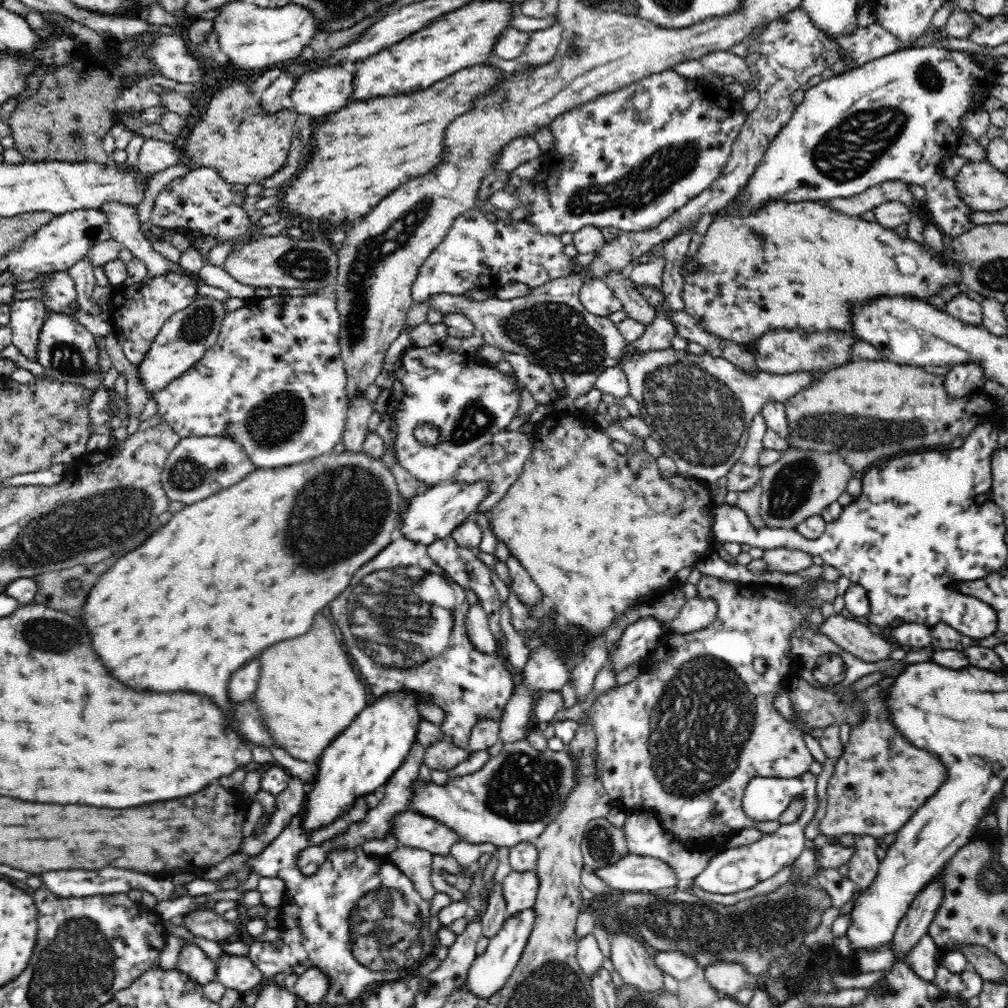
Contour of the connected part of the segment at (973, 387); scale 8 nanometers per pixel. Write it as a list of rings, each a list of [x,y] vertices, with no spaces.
[[[966,362],[953,365],[945,374],[946,392],[952,397],[964,397],[977,391],[984,391],[985,374],[981,362]]]

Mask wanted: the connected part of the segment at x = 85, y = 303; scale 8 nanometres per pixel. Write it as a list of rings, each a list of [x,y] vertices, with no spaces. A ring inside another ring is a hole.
[[[84,256],[82,260],[76,262],[67,272],[75,283],[78,292],[78,305],[90,316],[102,314],[101,308],[93,300],[94,290],[97,285],[96,278],[93,274],[94,265]]]

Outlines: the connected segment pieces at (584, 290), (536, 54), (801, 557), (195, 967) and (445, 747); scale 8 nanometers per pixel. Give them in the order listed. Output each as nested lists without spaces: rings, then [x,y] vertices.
[[[595,278],[584,280],[579,296],[584,308],[598,316],[606,317],[608,314],[623,310],[619,299],[604,280],[595,280]]]
[[[559,23],[544,30],[532,31],[529,43],[523,52],[523,59],[535,68],[552,62],[559,49],[562,31],[562,25]]]
[[[784,548],[764,551],[762,561],[765,567],[763,570],[784,574],[795,573],[804,570],[804,568],[810,568],[814,571],[812,557],[812,555],[804,553],[804,551],[790,551]]]
[[[195,943],[180,948],[176,968],[201,985],[217,978],[217,962]]]
[[[438,742],[426,748],[423,764],[432,771],[449,771],[468,760],[472,754],[468,748],[458,747],[450,742]]]

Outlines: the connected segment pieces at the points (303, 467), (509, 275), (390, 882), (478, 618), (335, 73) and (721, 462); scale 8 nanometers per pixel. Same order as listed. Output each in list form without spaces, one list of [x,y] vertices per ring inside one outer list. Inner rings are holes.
[[[347,449],[343,452],[332,450],[299,464],[278,468],[257,468],[227,489],[191,505],[185,505],[183,509],[173,514],[162,528],[158,528],[156,534],[152,534],[152,538],[144,542],[144,546],[118,558],[116,566],[100,576],[100,582],[90,590],[82,616],[84,626],[92,630],[94,650],[98,652],[100,660],[112,670],[112,674],[130,688],[142,688],[154,692],[176,692],[176,690],[200,692],[212,698],[226,714],[230,714],[226,702],[230,676],[268,646],[282,642],[286,638],[296,638],[310,630],[310,624],[314,622],[320,608],[326,608],[330,600],[334,600],[338,594],[346,590],[346,586],[350,584],[352,576],[360,566],[370,562],[374,556],[392,543],[392,530],[396,530],[399,526],[400,500],[401,493],[398,491],[390,467],[381,458],[372,458],[363,450],[360,452]]]
[[[477,207],[466,210],[455,218],[444,240],[432,250],[424,265],[420,266],[416,281],[411,285],[412,301],[414,304],[420,304],[436,294],[463,295],[473,289],[495,292],[510,282],[520,282],[537,288],[556,278],[573,273],[570,257],[564,253],[564,247],[559,236],[544,235],[524,220],[502,222]]]
[[[304,802],[304,807],[299,811],[299,814],[296,814],[296,817],[293,817],[290,820],[290,823],[286,828],[282,829],[282,832],[276,836],[262,852],[257,856],[250,857],[246,862],[244,862],[244,867],[247,867],[249,870],[249,875],[252,872],[255,872],[256,875],[261,878],[280,878],[284,882],[286,893],[284,898],[281,900],[281,904],[278,907],[280,918],[278,922],[278,933],[280,933],[280,938],[278,940],[268,941],[258,941],[254,943],[247,954],[250,957],[250,960],[263,972],[263,975],[269,979],[272,979],[277,974],[287,974],[287,975],[298,975],[304,974],[306,970],[312,967],[324,971],[328,975],[328,990],[326,994],[322,996],[322,1001],[326,1004],[352,1004],[355,1000],[358,1000],[364,993],[368,994],[374,987],[379,987],[384,983],[391,983],[392,981],[399,981],[404,979],[407,981],[408,978],[412,978],[413,975],[417,975],[418,972],[422,972],[423,964],[428,958],[433,958],[436,948],[438,947],[436,937],[432,934],[432,930],[429,929],[430,924],[430,900],[424,900],[422,895],[416,891],[416,887],[412,883],[412,880],[408,876],[404,875],[401,871],[401,868],[396,866],[393,863],[392,857],[388,854],[368,854],[362,848],[362,845],[354,846],[335,846],[333,840],[336,837],[341,837],[344,833],[347,833],[347,830],[350,829],[351,822],[347,819],[347,813],[343,813],[340,817],[337,817],[332,825],[321,827],[320,829],[309,830],[304,829],[304,818],[306,818],[306,802]],[[324,843],[330,843],[332,845],[332,850],[328,852],[326,860],[322,862],[321,867],[316,871],[316,874],[308,876],[302,874],[297,865],[297,858],[300,856],[300,853],[305,848],[315,847],[323,845]]]
[[[479,603],[470,605],[467,613],[466,632],[474,649],[486,654],[496,654],[496,638],[488,625],[488,615]]]
[[[329,64],[296,78],[290,97],[299,114],[330,116],[352,102],[355,74]]]
[[[671,347],[661,351],[650,351],[647,353],[636,353],[633,358],[629,358],[630,353],[626,352],[624,356],[619,360],[618,366],[623,368],[623,371],[626,373],[629,382],[630,395],[638,401],[640,405],[640,418],[648,425],[650,434],[649,436],[655,438],[658,441],[658,444],[662,447],[663,454],[670,456],[674,460],[677,468],[677,474],[683,475],[684,477],[690,477],[691,479],[699,479],[703,483],[713,484],[718,478],[725,477],[733,464],[738,462],[744,447],[746,446],[746,440],[748,440],[748,426],[752,422],[752,418],[756,414],[760,413],[762,408],[770,402],[780,402],[786,403],[792,396],[800,394],[801,390],[807,389],[808,387],[814,386],[819,378],[830,368],[826,370],[802,370],[802,372],[790,372],[790,374],[770,374],[765,370],[759,370],[758,372],[744,372],[737,368],[736,365],[732,364],[729,360],[725,358],[712,356],[710,353],[706,352],[701,355],[692,354],[686,349],[684,350],[674,350]]]

